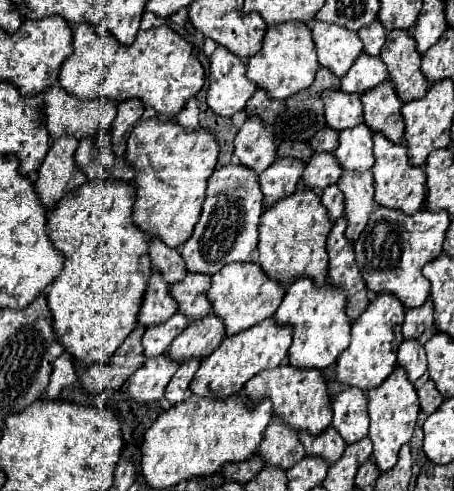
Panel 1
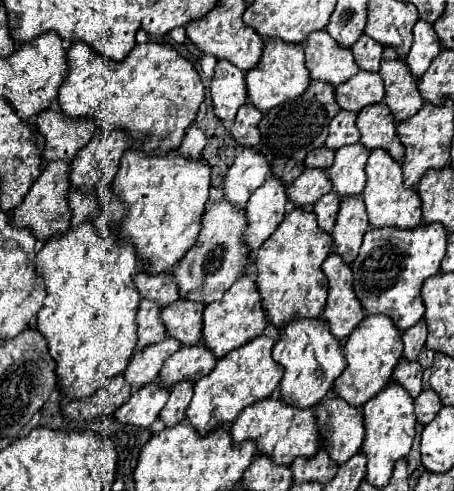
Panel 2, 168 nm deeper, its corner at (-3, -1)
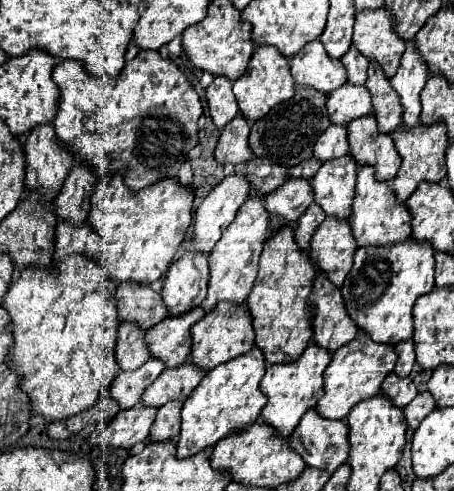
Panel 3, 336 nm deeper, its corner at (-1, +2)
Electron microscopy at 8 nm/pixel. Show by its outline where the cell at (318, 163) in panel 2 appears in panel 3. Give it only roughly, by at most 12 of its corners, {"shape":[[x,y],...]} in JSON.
{"shape":[[305,159],[289,169],[289,177],[311,179],[321,161]]}

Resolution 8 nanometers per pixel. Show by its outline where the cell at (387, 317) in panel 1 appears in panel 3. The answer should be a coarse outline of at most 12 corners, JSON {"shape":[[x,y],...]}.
{"shape":[[365,333],[333,353],[317,411],[345,419],[381,391],[397,353]]}

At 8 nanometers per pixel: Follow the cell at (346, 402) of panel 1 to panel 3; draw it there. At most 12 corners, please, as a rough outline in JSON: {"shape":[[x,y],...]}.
{"shape":[[309,409],[291,447],[333,473],[349,457],[343,419]]}

